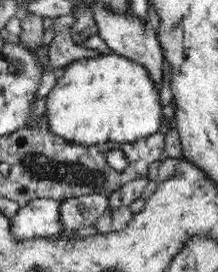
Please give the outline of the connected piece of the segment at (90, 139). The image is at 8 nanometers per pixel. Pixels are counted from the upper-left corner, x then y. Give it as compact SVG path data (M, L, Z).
M116 53L70 63L46 98L47 127L67 143L82 147L107 141L132 143L160 132L163 124L158 85L142 64Z

